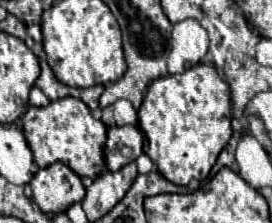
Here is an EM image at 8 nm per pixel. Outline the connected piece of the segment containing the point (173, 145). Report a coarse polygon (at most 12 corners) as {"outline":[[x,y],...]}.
{"outline":[[210,63],[156,79],[144,153],[176,185],[204,181],[232,137]]}

